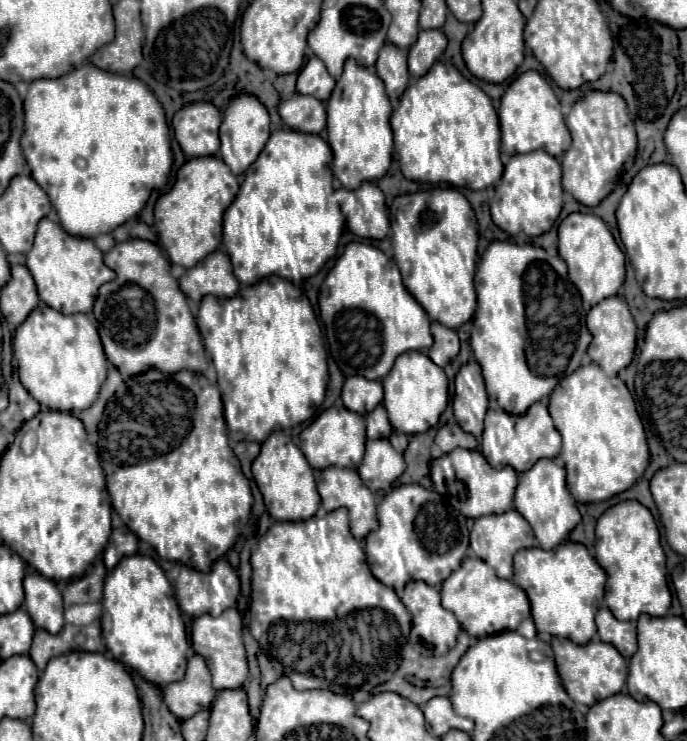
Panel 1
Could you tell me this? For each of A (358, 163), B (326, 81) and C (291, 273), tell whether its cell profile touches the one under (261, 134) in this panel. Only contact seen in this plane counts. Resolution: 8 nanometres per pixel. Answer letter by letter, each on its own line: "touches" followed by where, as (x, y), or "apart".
A: apart
B: apart
C: touches (258, 156)

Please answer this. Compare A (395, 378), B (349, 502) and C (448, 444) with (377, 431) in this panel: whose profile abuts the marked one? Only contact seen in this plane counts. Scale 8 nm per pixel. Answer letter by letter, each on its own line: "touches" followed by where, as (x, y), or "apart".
A: touches (387, 417)
B: apart
C: apart

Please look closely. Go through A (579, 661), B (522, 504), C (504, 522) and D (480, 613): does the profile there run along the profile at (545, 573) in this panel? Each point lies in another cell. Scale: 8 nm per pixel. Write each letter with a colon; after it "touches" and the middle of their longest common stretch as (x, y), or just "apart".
A: touches (573, 641)
B: touches (553, 547)
C: touches (514, 556)
D: touches (522, 590)

